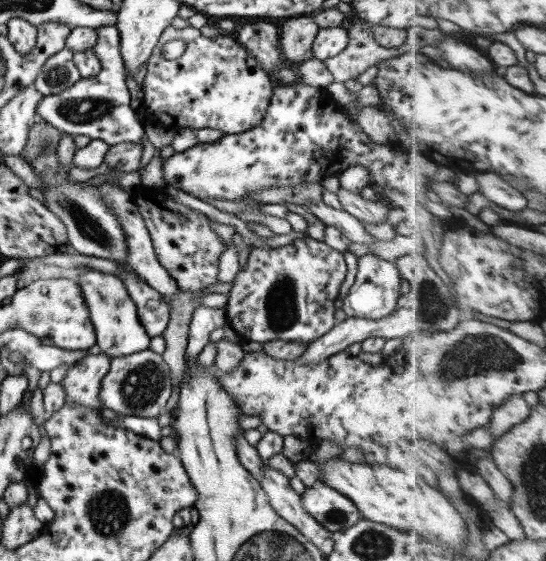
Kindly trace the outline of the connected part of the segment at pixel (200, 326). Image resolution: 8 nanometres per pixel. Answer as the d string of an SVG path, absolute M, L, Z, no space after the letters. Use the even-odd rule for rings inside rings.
M198 305L193 311L188 331L188 346L185 359L195 360L205 345L210 343L209 335L227 322L226 308L208 308Z

